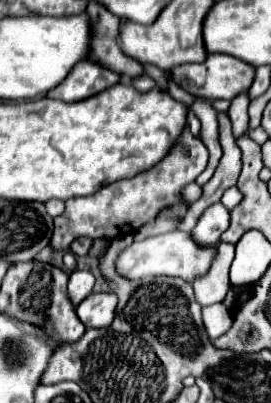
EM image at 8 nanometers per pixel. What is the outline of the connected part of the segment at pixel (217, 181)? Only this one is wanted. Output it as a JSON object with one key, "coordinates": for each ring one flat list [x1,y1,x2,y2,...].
{"coordinates":[[217,113,219,119,219,143,223,149,223,157,219,161,219,167,215,171,215,175,211,177,211,181,203,187,203,195,199,201,195,201,187,215,183,217,179,229,181,231,191,231,197,225,199,215,213,203,217,203,221,199,221,195,233,187,241,175,241,151,235,143,233,131,231,131,231,119,227,113]]}

